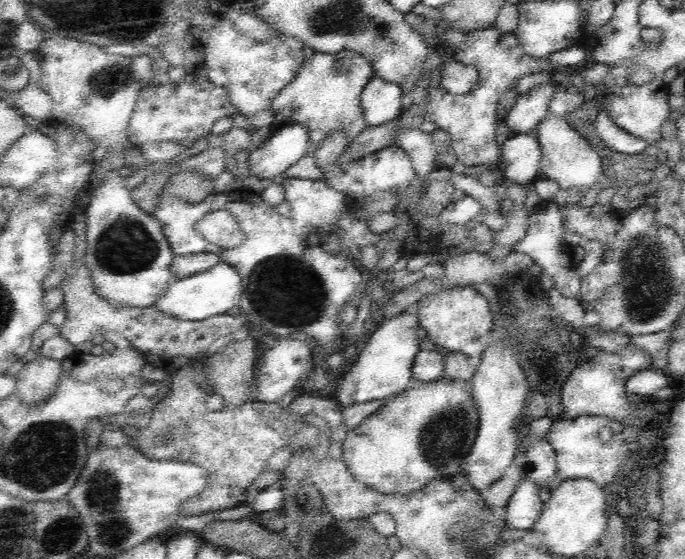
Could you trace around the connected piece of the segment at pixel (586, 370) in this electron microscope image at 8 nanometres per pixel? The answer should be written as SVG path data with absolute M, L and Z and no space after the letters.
M632 343L624 346L616 352L607 352L596 350L596 354L586 360L584 364L578 364L564 386L562 386L561 398L562 413L561 416L576 418L582 415L594 415L606 417L608 420L620 420L628 418L628 412L624 408L628 406L626 400L626 382L635 372L648 368L652 362L653 355L648 349L638 347Z

